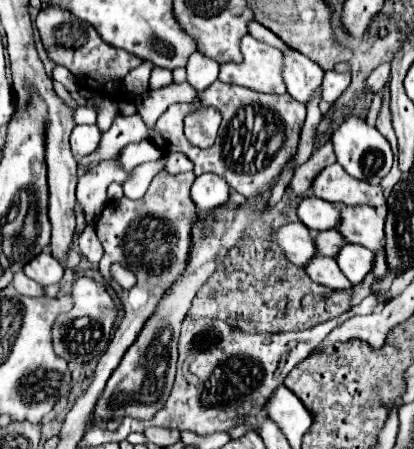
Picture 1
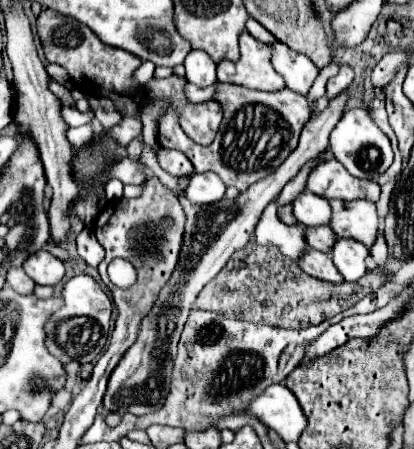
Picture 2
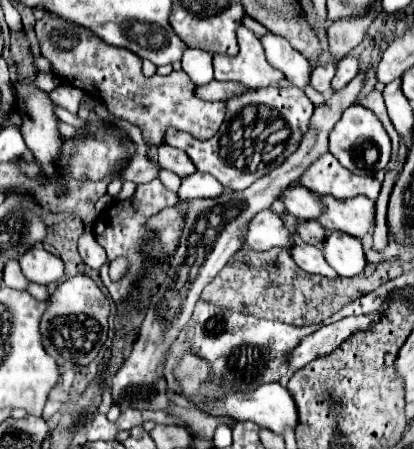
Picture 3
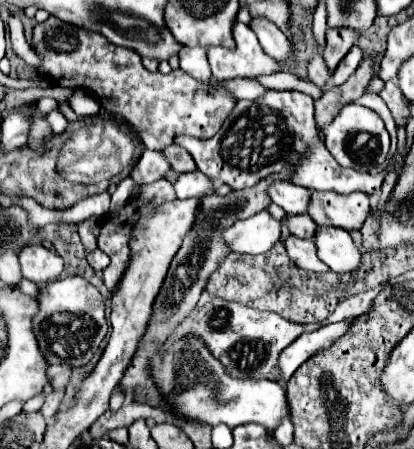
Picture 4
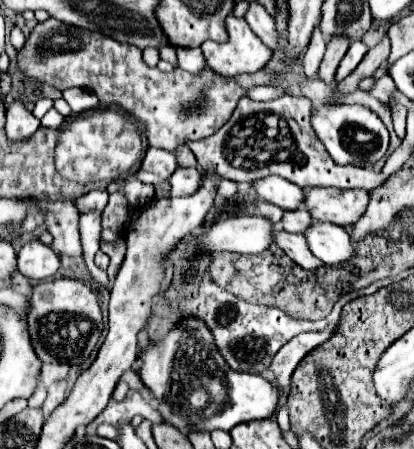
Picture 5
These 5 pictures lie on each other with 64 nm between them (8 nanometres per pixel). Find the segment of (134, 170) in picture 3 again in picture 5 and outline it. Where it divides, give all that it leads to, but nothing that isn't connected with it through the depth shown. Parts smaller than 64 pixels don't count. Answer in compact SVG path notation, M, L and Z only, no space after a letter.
M148 148L146 156L142 160L142 166L136 172L136 178L144 184L158 184L160 180L170 178L176 168L178 168L178 164L176 164L176 156L172 152L166 152L160 148Z

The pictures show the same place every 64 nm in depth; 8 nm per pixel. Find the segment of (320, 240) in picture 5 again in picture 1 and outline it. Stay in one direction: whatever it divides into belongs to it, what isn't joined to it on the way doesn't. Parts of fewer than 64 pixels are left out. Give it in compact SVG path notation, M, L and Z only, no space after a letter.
M346 244L336 256L336 262L352 284L360 284L374 268L374 252L368 252L368 248L360 248L356 244Z

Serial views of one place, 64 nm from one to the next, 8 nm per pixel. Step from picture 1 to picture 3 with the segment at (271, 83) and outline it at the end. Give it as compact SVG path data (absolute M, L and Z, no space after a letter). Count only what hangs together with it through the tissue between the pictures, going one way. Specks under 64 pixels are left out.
M244 26L238 30L238 44L238 56L214 56L216 80L240 82L246 88L268 88L284 80L284 74L268 64L260 38Z

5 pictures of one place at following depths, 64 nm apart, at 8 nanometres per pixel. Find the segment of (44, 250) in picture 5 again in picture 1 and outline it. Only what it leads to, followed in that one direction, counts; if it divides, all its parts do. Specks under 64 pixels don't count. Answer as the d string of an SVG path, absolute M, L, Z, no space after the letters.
M42 252L40 256L36 256L34 260L30 260L24 266L24 274L28 278L32 278L34 282L42 284L42 286L48 286L48 284L58 284L60 282L60 278L64 274L64 268L52 254Z

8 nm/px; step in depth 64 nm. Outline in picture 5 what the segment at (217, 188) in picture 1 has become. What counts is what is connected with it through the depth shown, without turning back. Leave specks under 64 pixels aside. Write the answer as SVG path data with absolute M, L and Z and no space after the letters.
M178 168L170 178L172 190L170 196L190 196L202 186L202 170L200 168Z

